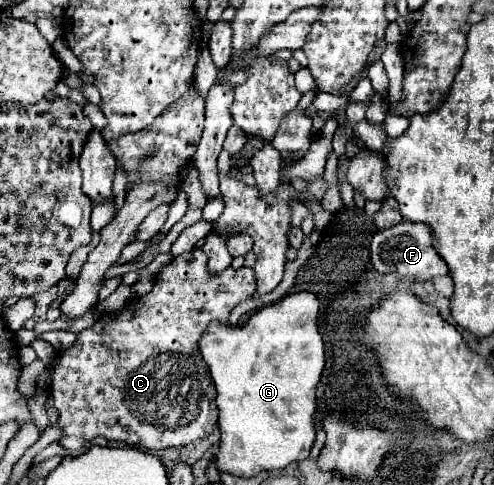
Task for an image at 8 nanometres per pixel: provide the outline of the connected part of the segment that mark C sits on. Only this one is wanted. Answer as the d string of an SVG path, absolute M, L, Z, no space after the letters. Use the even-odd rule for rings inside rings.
M201 248L193 250L191 260L189 256L173 258L161 270L151 292L133 296L121 310L105 314L91 328L79 332L69 348L59 352L49 386L53 406L59 412L57 424L63 430L59 444L67 450L81 450L93 438L105 436L107 440L125 442L127 446L163 450L209 436L217 426L217 394L209 368L199 354L197 340L209 320L227 320L231 310L255 292L255 272L249 266L239 270L229 266L225 272L213 274L207 268L207 256Z

